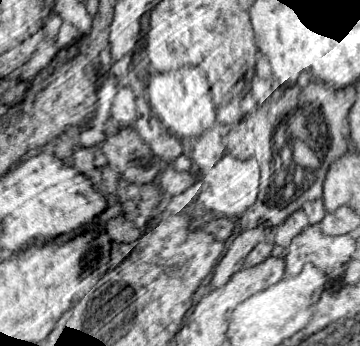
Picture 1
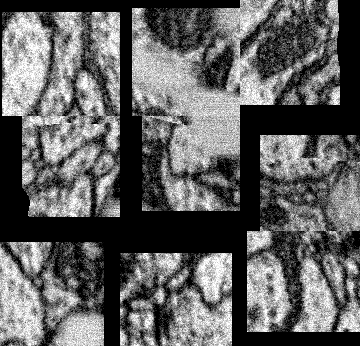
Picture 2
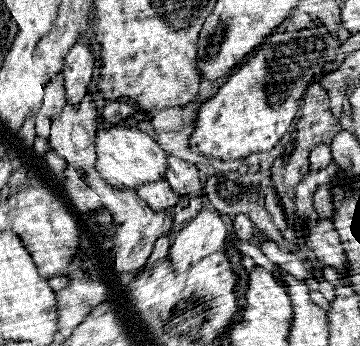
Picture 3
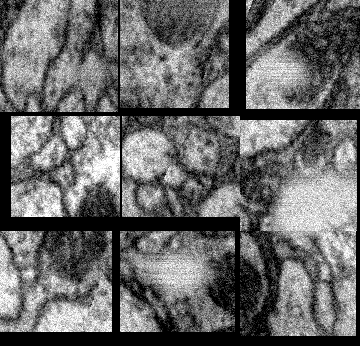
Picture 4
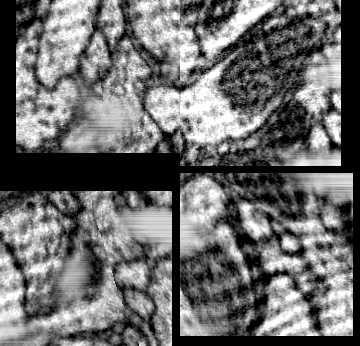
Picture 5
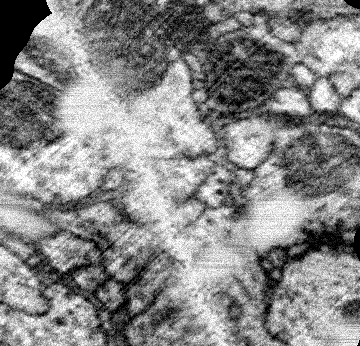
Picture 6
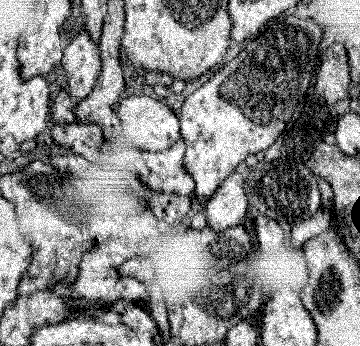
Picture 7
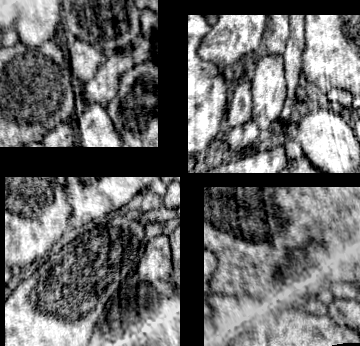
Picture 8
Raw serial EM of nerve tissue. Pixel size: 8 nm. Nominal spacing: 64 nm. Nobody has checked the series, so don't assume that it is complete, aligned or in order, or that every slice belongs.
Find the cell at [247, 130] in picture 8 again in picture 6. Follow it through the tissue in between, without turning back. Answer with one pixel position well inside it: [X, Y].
[113, 296]

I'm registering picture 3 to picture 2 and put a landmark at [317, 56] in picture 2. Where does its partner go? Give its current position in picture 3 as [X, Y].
[335, 61]

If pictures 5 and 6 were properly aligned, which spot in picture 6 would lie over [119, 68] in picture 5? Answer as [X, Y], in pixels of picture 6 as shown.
[99, 235]

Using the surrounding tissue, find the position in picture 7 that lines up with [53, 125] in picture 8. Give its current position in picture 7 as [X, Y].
[238, 312]

